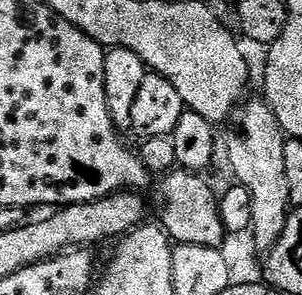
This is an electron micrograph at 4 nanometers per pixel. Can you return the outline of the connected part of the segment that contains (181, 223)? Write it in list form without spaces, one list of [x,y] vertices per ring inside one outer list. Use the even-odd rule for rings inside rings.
[[[176,168],[159,185],[163,198],[159,201],[159,217],[162,228],[172,242],[180,245],[196,245],[202,249],[218,250],[225,238],[225,230],[219,214],[219,197],[202,180],[198,173]]]

